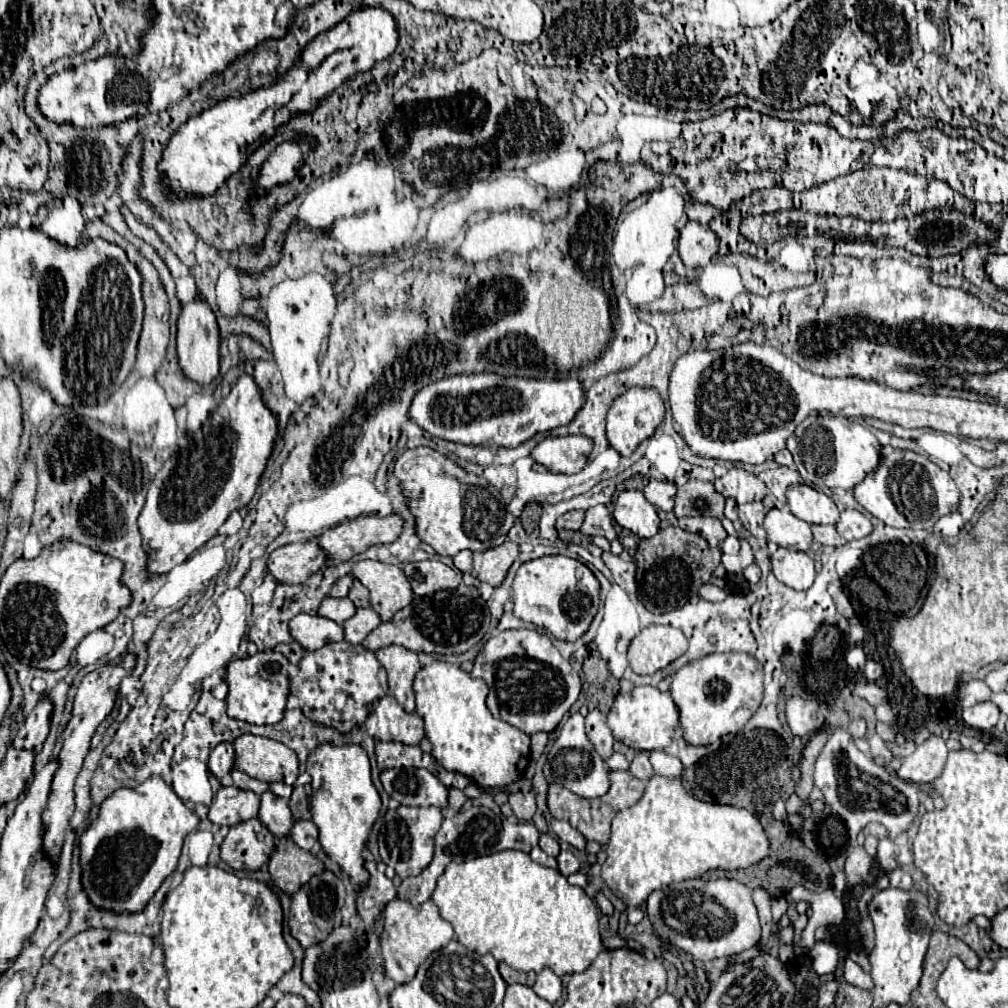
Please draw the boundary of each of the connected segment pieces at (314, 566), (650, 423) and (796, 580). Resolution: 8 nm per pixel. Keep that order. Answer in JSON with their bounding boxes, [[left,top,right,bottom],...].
[[267,540,329,584],[607,388,665,456],[771,548,815,590]]

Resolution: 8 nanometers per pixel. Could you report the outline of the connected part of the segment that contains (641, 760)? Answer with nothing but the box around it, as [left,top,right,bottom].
[629,752,653,780]

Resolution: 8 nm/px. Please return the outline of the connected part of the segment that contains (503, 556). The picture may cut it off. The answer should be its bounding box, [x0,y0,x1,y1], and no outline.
[473,540,519,588]

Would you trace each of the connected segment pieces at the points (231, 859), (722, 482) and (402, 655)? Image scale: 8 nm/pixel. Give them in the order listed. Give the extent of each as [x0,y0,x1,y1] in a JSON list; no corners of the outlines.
[[221,818,273,872],[713,468,767,504],[375,644,421,712]]

